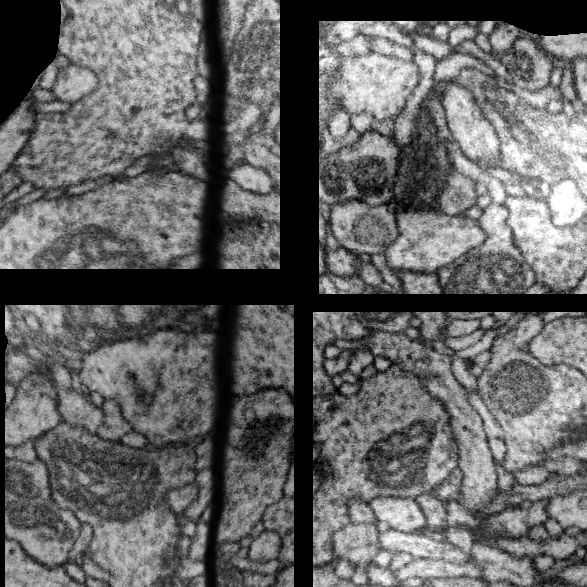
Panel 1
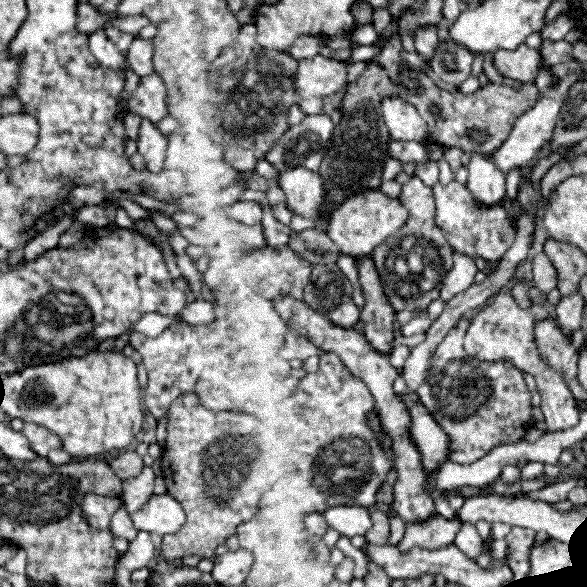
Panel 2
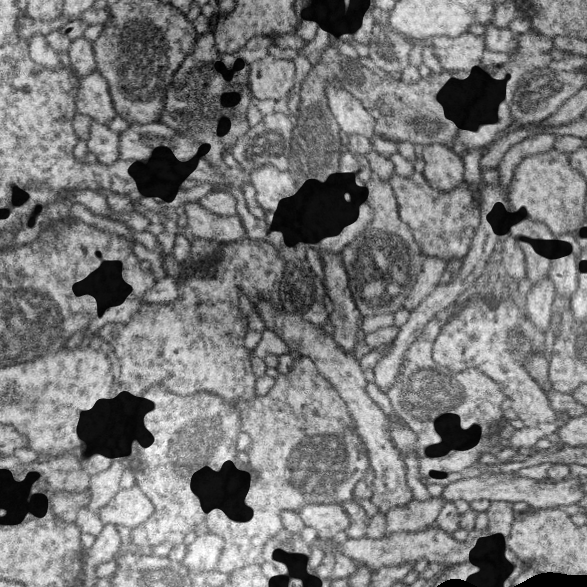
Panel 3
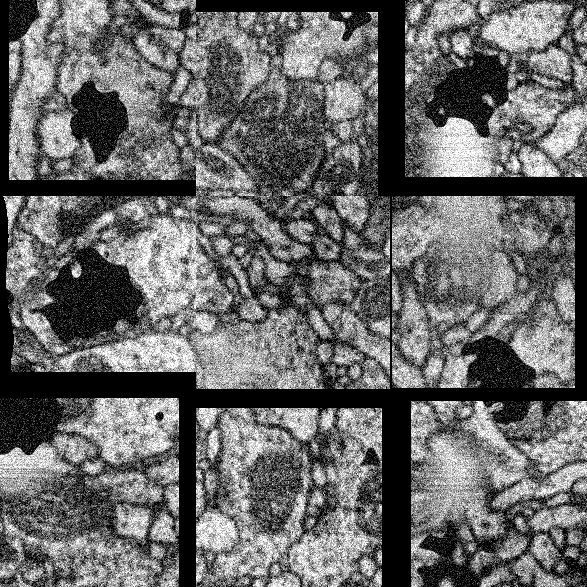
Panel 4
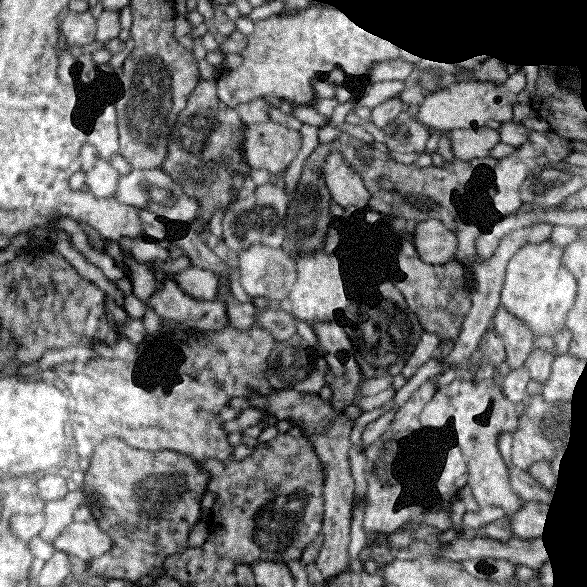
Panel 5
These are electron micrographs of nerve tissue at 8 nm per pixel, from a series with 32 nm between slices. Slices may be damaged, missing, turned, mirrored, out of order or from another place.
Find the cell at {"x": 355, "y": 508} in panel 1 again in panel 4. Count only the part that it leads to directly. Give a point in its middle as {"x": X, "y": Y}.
{"x": 368, "y": 566}

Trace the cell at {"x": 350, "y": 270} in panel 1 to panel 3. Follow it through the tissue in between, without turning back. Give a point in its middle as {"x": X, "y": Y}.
{"x": 256, "y": 229}

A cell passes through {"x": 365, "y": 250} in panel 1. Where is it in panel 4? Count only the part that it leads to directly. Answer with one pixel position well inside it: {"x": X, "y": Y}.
{"x": 350, "y": 201}

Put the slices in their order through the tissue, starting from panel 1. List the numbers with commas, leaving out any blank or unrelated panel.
1, 5, 3, 2, 4

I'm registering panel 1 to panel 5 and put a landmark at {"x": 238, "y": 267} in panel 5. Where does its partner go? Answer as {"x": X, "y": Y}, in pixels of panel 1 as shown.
{"x": 330, "y": 216}

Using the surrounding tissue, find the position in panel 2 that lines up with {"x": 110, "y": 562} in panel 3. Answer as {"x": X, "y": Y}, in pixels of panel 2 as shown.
{"x": 142, "y": 569}

